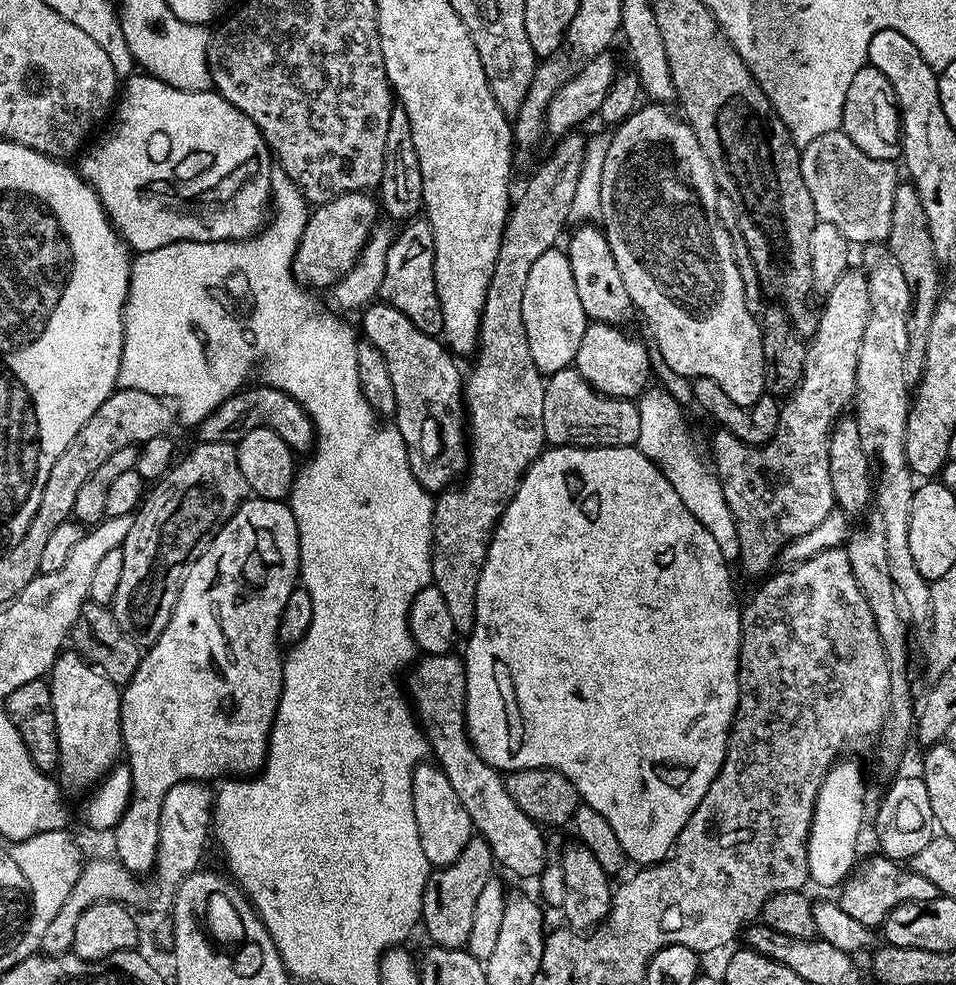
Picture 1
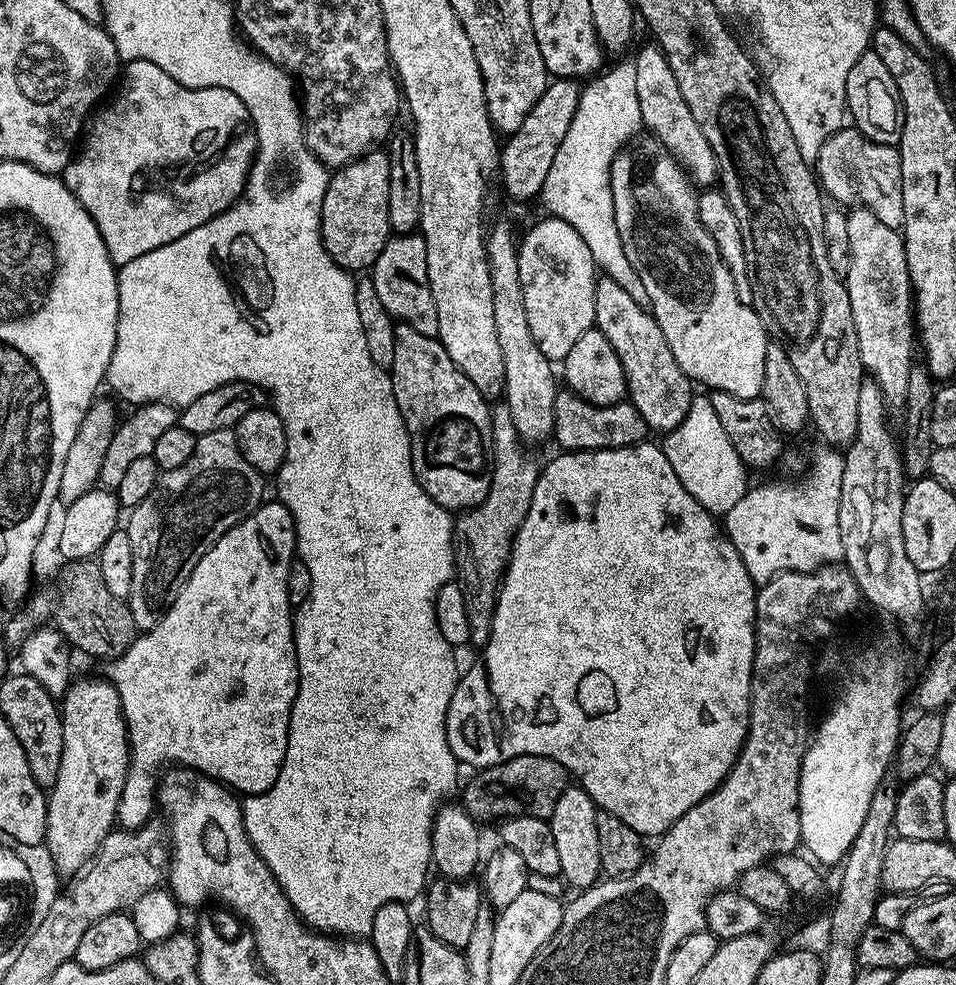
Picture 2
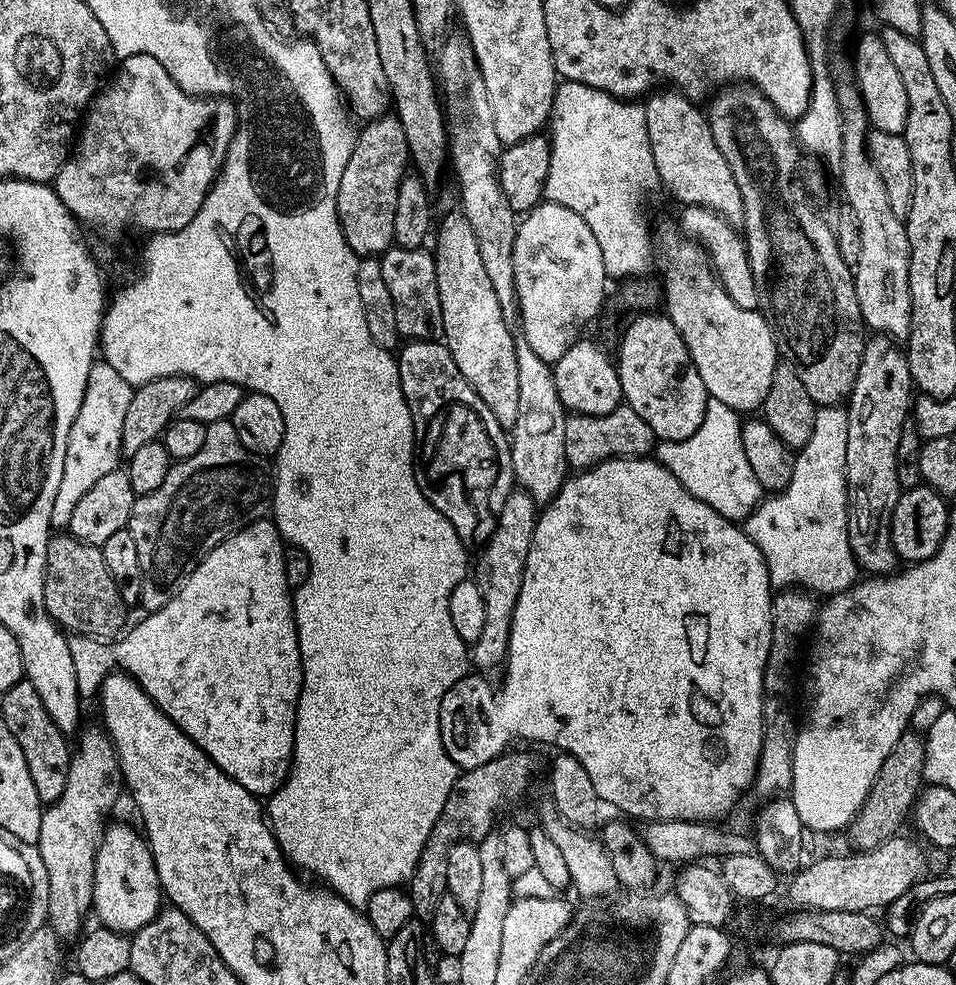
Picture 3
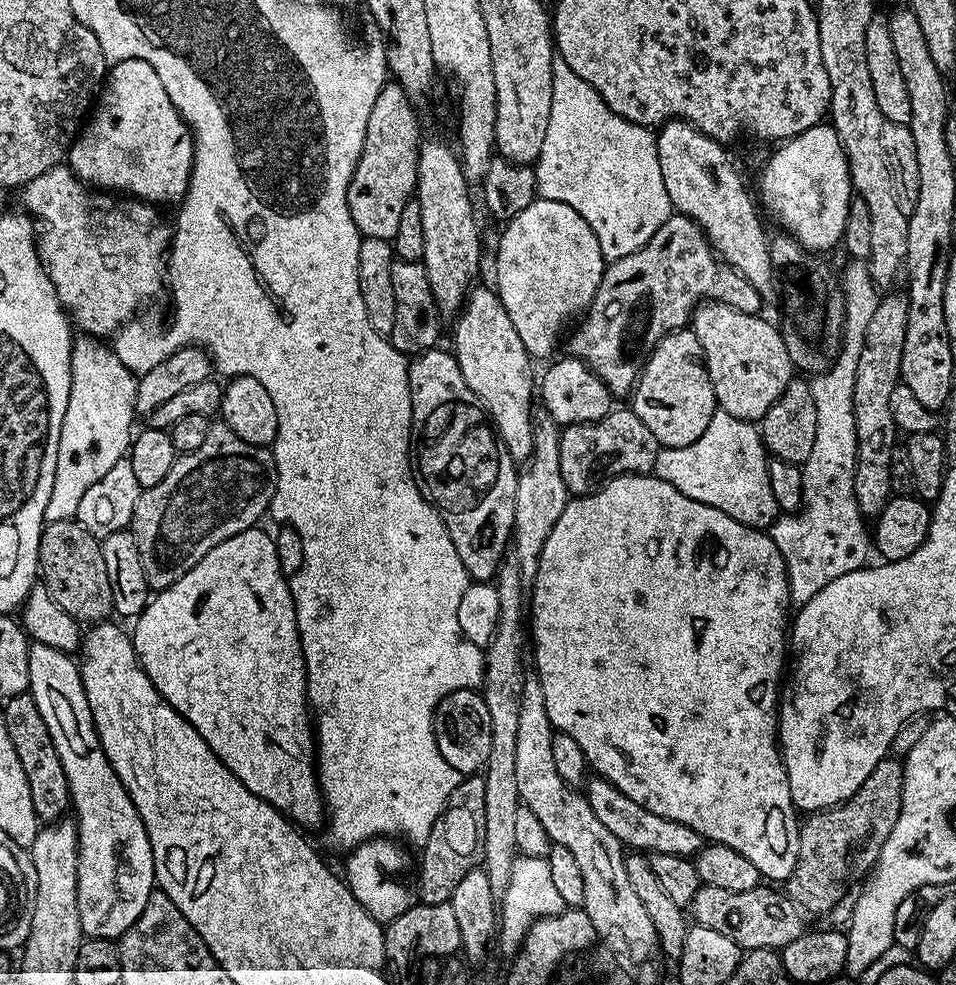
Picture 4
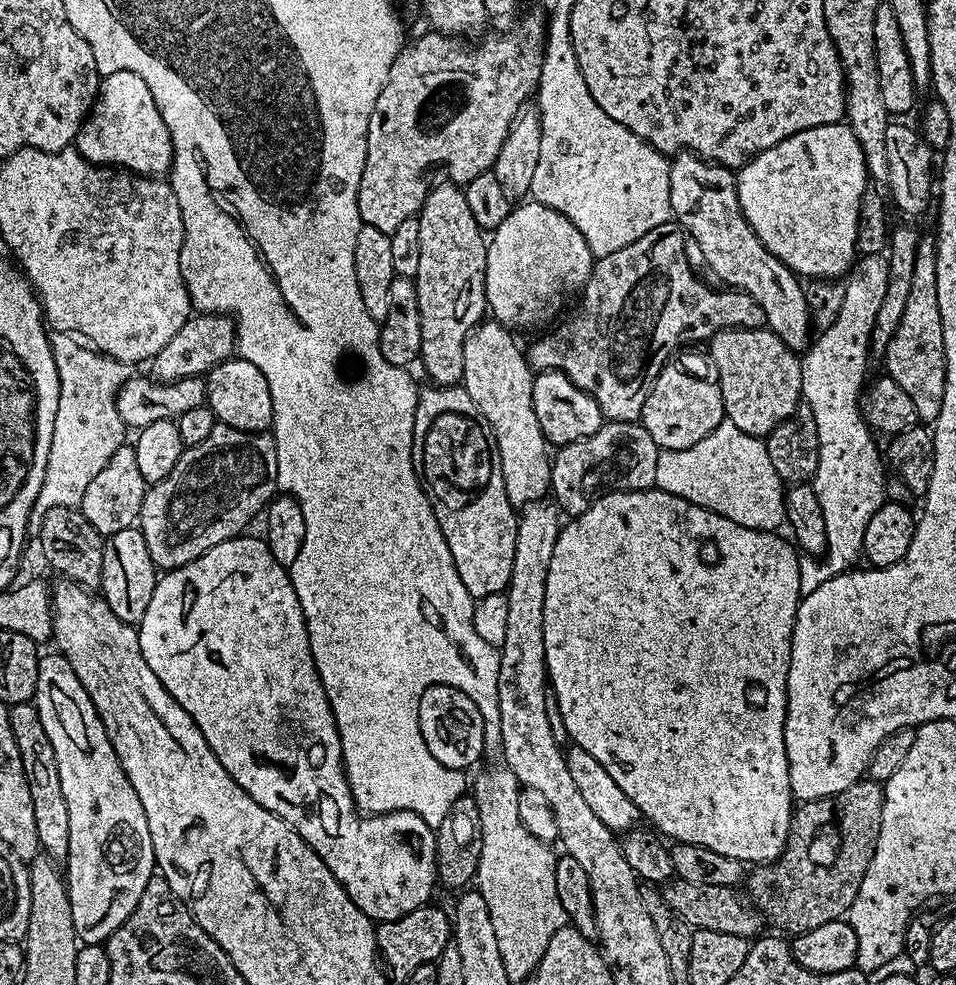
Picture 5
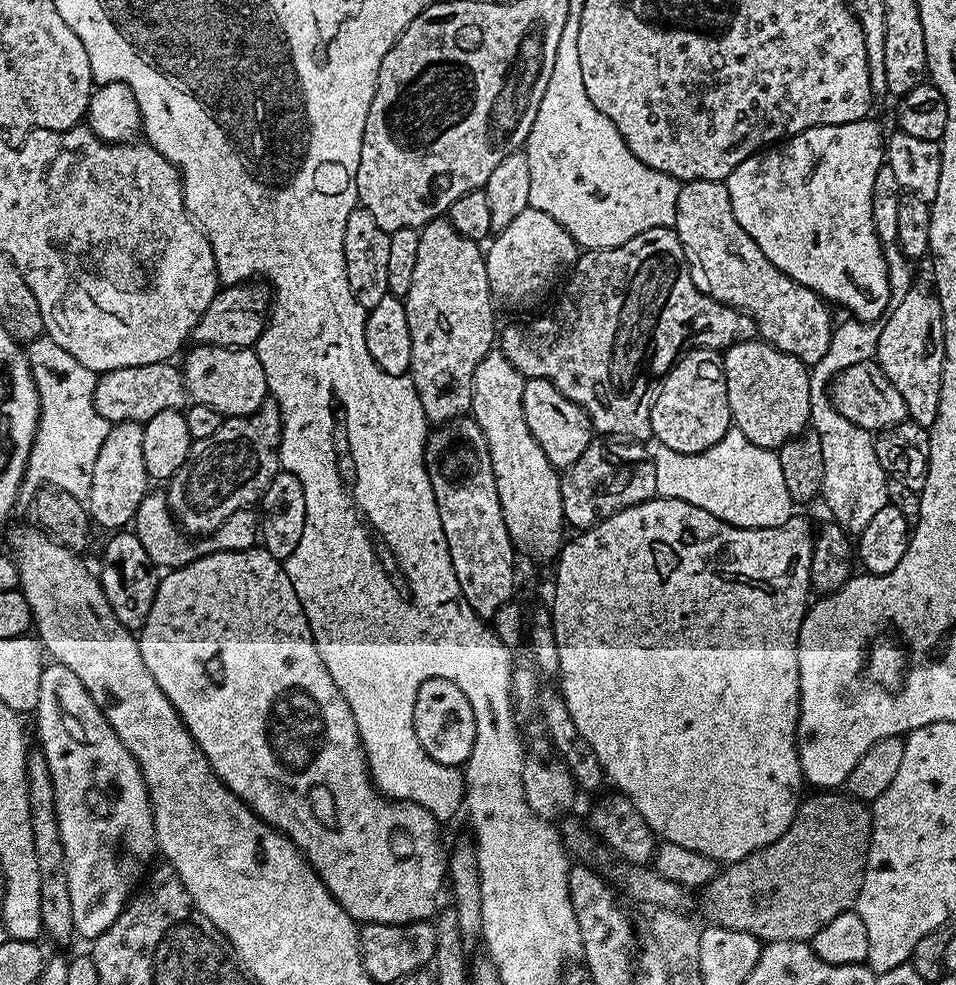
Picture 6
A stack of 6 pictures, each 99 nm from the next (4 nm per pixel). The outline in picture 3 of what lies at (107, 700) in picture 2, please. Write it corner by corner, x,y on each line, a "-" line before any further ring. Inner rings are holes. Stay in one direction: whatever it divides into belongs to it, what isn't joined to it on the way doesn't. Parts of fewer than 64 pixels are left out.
103,727
86,728
79,733
80,741
77,744
75,741
62,798
44,808
42,830
36,843
48,875
46,924
59,938
77,937
84,914
91,909
96,851
104,837
108,811
115,806
120,788
122,792
120,763
111,738

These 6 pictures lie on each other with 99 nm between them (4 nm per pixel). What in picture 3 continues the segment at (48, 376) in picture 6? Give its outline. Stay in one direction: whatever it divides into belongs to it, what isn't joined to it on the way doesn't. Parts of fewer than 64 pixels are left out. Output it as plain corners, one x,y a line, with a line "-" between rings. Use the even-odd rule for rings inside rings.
103,362
93,363
92,369
90,370
90,378
86,378
86,390
84,391
84,397
82,398
82,406
78,410
78,418
74,418
74,426
70,426
70,438
66,442
66,458
64,459
64,465
62,466
62,482
58,482
58,494
54,494
54,510
52,511
53,529
67,529
70,518
74,514
74,506
78,506
78,502
82,502
83,496
85,496
101,478
106,478
106,474
117,471
117,469
121,467
122,453
120,451
120,446
122,440
122,421
126,419
126,409
130,407
130,398
132,397
133,391
133,385
128,384
126,378
122,378
122,374
118,374
118,370
114,370
114,366
110,366

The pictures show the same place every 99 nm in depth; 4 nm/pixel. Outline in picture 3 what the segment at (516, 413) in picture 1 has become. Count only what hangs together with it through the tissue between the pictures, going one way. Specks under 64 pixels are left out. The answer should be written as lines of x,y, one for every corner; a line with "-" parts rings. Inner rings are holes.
514,490
506,498
496,529
488,543
479,549
480,557
474,560
474,579
478,590
482,590
482,602
486,602
486,623
478,642
470,646
470,660
481,673
488,674
491,668
499,669
508,659
510,626
514,606
518,606
518,590
522,590
522,578
526,566
526,554
530,550
532,535
536,529
538,505
529,492

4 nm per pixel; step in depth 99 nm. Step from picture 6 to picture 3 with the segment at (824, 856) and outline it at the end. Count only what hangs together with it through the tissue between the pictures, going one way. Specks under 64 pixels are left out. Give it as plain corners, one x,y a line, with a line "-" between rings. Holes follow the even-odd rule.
909,730
901,736
894,750
882,762
872,783
870,794
866,802
862,802
860,815
846,829
847,835
852,835
853,849
868,852
903,829
900,827
903,826
907,816
909,819
916,797
919,796
921,787
925,783
926,746
924,741
925,737
921,733

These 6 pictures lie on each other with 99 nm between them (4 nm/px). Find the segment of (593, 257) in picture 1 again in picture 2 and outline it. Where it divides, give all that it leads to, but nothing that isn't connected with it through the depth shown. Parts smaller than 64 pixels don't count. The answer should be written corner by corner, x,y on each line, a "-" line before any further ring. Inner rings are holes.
609,278
596,281
594,290
595,327
614,346
618,358
624,367
628,379
628,396
630,403
636,407
638,414
648,423
649,429
667,434
686,418
690,410
690,402
694,395
693,381
674,362
674,354
670,354
670,346
666,346
666,334
652,317
645,305
634,302
626,290

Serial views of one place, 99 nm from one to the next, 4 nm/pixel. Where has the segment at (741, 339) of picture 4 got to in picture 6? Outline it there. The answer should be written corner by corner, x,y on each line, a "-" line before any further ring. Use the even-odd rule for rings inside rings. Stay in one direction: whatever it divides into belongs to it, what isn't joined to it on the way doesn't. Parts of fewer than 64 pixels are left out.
757,338
750,342
737,342
723,349
722,363
724,377
726,378
726,398
730,402
732,423
754,446
762,446
778,450
787,440
801,436
809,427
812,415
810,414
810,382
808,374
809,365
798,358
778,350
773,344
766,344

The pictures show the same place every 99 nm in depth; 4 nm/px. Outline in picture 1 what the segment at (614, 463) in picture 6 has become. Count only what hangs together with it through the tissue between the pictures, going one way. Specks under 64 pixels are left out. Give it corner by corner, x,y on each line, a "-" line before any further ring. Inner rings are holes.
576,367
551,373
544,381
542,430
552,446
577,448
630,448
638,438
638,410
631,400
619,400
602,394

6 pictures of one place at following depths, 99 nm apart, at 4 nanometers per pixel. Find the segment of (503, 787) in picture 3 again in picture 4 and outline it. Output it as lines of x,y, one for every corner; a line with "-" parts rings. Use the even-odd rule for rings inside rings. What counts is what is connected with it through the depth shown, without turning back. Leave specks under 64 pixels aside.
468,774
461,779
454,792
450,794
445,808
438,814
430,830
429,837
422,845
420,860
418,856
418,875
414,888
421,904
447,904
451,901
458,882
471,868
481,863
484,854
484,835
486,834
486,786
480,774

